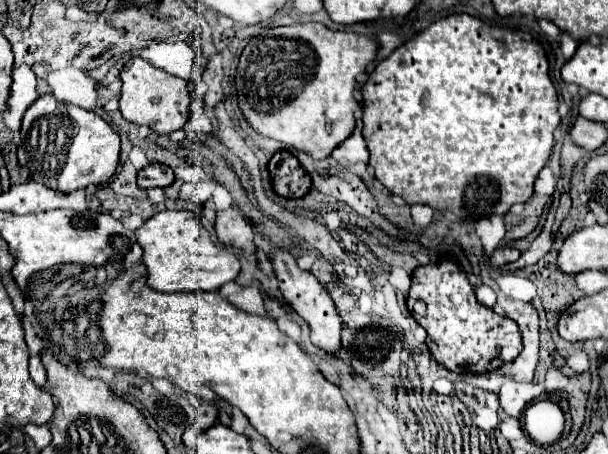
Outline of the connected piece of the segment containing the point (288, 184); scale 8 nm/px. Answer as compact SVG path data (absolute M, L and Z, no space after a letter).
M278 151L268 163L268 171L276 195L284 199L304 197L312 187L310 175L300 167L290 151Z

